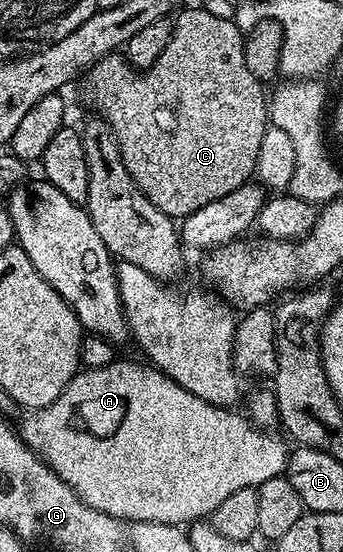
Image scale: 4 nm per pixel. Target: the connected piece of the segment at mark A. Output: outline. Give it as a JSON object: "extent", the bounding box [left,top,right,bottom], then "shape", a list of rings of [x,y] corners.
{"extent":[17,358,289,526],"shape":[[[117,358],[109,366],[83,368],[76,372],[75,377],[67,383],[65,390],[52,404],[44,408],[32,408],[24,411],[22,413],[23,421],[18,421],[17,431],[19,435],[37,453],[39,459],[44,460],[93,510],[101,510],[101,514],[109,514],[115,520],[132,524],[187,526],[214,514],[217,506],[221,506],[221,502],[225,502],[225,498],[229,498],[229,494],[237,494],[237,490],[245,490],[246,488],[257,489],[271,478],[277,478],[286,473],[289,447],[287,448],[288,441],[282,435],[280,435],[281,437],[274,436],[276,434],[274,431],[252,424],[242,411],[239,413],[230,407],[210,404],[205,398],[199,398],[190,393],[189,390],[183,389],[157,368],[144,367],[134,364],[131,360]]]}

